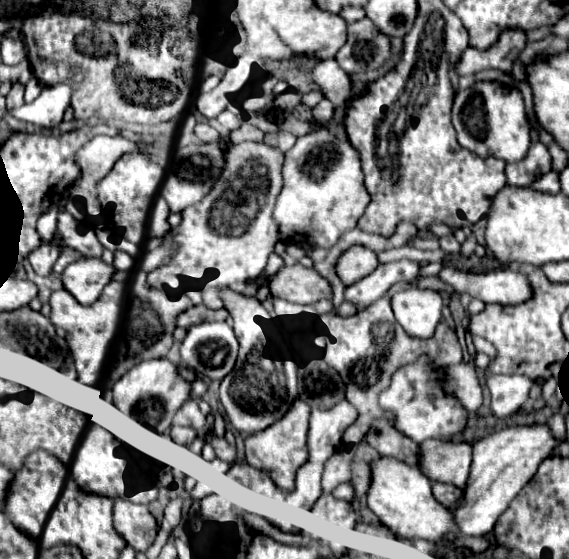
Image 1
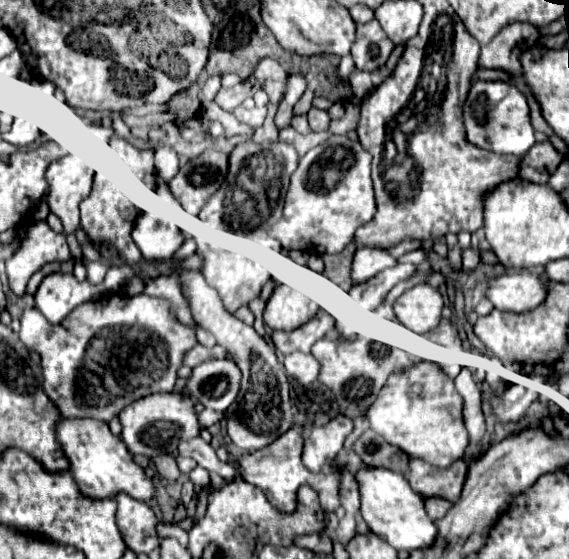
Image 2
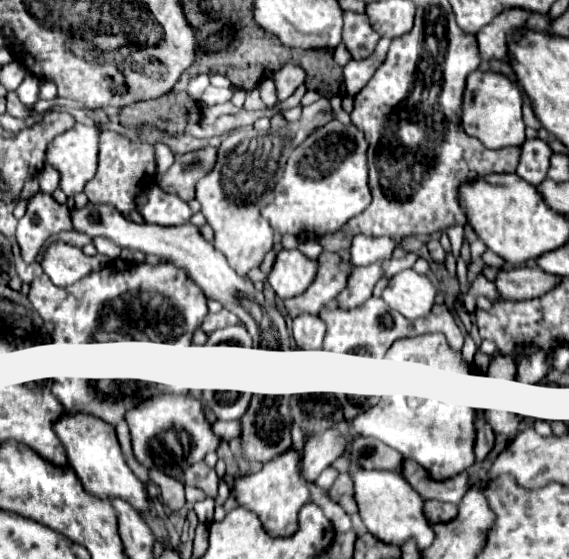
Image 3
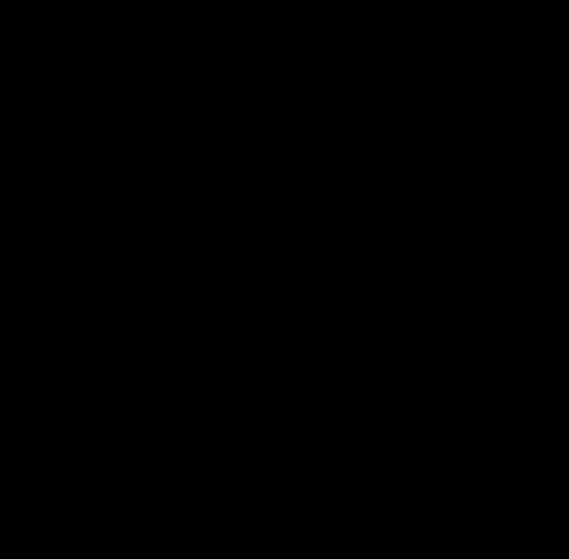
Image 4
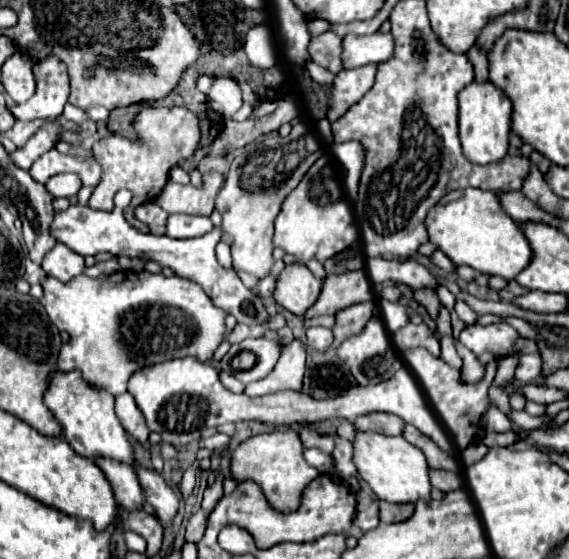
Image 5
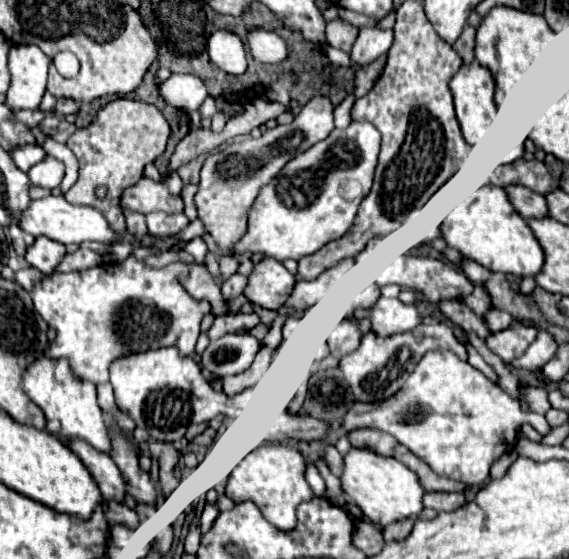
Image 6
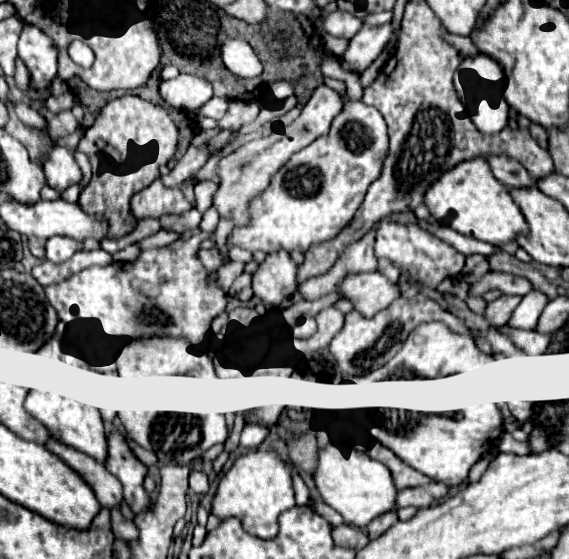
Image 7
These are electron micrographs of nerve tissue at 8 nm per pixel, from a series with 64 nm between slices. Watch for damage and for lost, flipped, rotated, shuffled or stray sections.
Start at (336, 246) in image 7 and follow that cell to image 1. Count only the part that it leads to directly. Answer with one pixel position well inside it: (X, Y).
(418, 173)

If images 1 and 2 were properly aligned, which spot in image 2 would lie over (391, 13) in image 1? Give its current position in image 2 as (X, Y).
(402, 17)

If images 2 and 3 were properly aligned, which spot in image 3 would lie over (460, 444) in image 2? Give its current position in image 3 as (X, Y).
(464, 453)

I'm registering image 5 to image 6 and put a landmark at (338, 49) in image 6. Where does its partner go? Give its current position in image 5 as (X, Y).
(319, 62)

